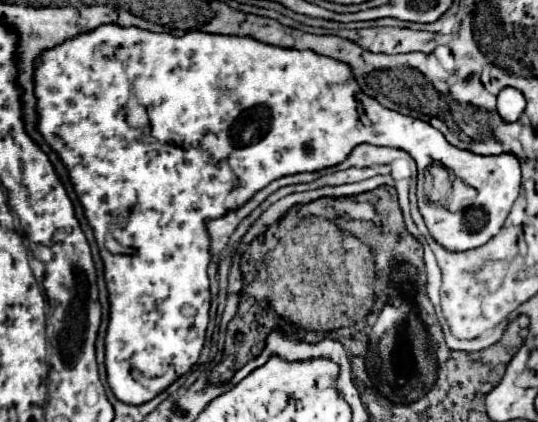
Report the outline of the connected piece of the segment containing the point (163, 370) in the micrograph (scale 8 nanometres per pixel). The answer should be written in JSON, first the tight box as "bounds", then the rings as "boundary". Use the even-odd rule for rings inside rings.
{"bounds":[33,23,521,405],"boundary":[[[115,23],[99,25],[45,49],[35,63],[33,83],[39,115],[37,131],[67,167],[73,189],[101,251],[111,311],[105,335],[105,369],[115,397],[127,405],[151,401],[197,363],[205,343],[211,305],[207,277],[211,239],[205,221],[243,207],[271,181],[285,175],[333,167],[345,161],[353,147],[361,143],[403,149],[419,167],[417,197],[425,225],[431,237],[453,253],[481,247],[495,237],[521,189],[517,157],[509,153],[483,157],[461,151],[447,143],[443,133],[429,123],[385,109],[377,99],[365,95],[347,63],[313,51],[259,43],[253,37],[213,35],[203,31],[189,31],[175,37],[171,33],[153,33],[141,27],[121,27]],[[131,97],[137,97],[147,109],[151,137],[129,137],[127,107]],[[433,163],[445,165],[455,175],[469,175],[467,185],[479,191],[473,207],[451,213],[445,207],[427,201],[421,177]],[[105,235],[113,235],[123,247],[133,249],[135,253],[109,253],[103,245]]]}

